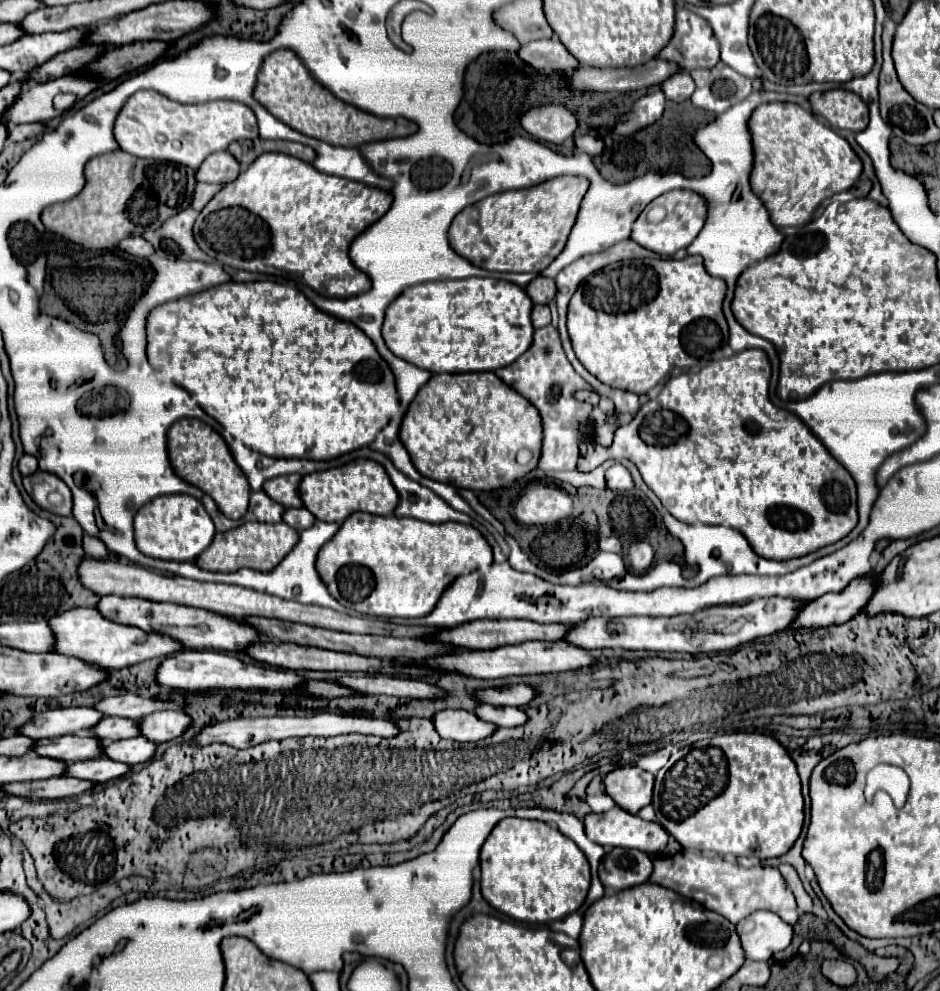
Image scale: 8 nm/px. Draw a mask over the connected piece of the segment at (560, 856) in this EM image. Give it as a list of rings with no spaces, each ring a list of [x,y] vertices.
[[[505,818],[481,848],[481,892],[501,914],[525,922],[547,924],[577,912],[587,898],[591,870],[585,854],[551,824],[539,820]]]

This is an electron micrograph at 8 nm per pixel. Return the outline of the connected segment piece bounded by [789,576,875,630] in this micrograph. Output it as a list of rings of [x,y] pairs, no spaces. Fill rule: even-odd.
[[[867,576],[863,578],[863,582],[851,582],[851,586],[843,590],[843,594],[823,594],[811,602],[805,602],[797,610],[789,628],[799,630],[839,626],[851,620],[857,614],[857,610],[861,610],[867,604],[871,590],[875,590],[875,580]]]

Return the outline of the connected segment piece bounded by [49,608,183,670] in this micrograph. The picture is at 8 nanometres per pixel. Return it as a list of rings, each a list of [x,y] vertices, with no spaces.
[[[71,608],[51,618],[49,622],[59,636],[55,652],[67,654],[67,656],[79,656],[81,660],[99,664],[107,670],[119,670],[125,666],[133,666],[151,658],[169,656],[183,650],[183,644],[175,638],[167,638],[165,634],[157,634],[157,632],[145,632],[137,626],[123,626],[123,624],[111,622],[97,608]]]

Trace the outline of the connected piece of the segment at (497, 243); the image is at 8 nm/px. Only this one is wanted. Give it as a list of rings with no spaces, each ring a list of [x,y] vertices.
[[[555,176],[523,190],[489,196],[459,212],[449,228],[449,244],[479,268],[497,272],[541,274],[565,248],[589,180],[583,176]]]

